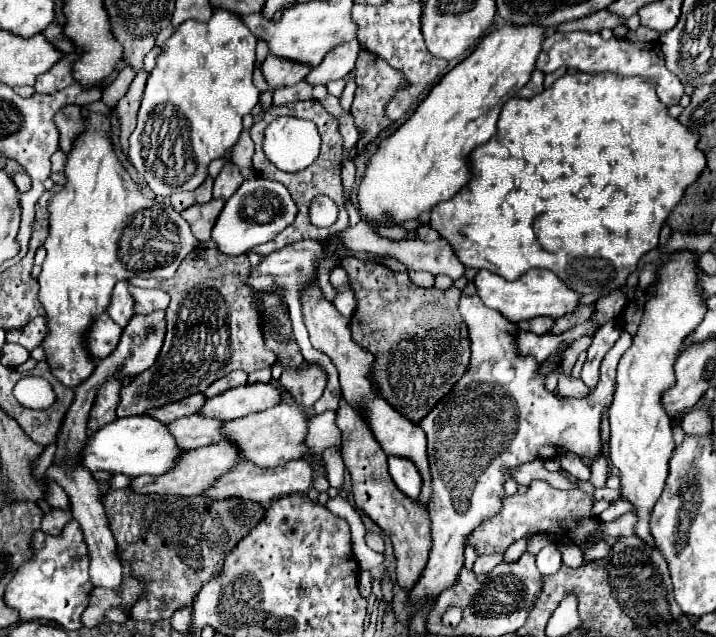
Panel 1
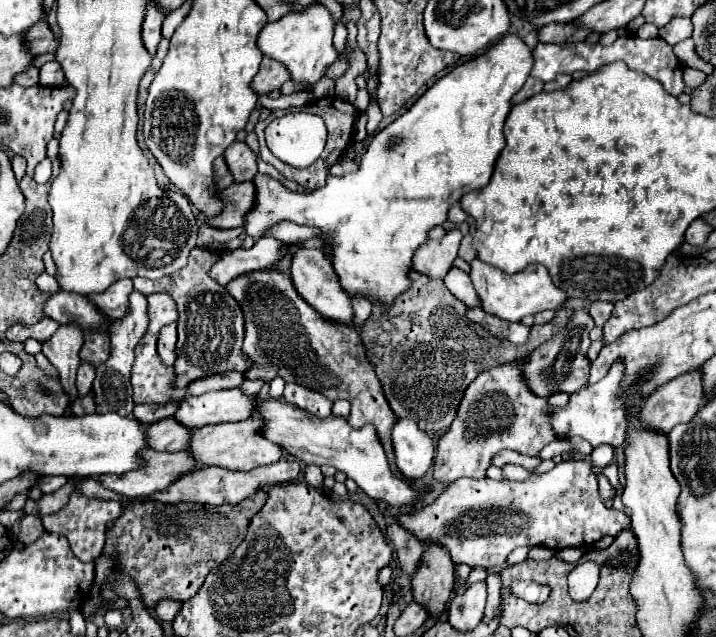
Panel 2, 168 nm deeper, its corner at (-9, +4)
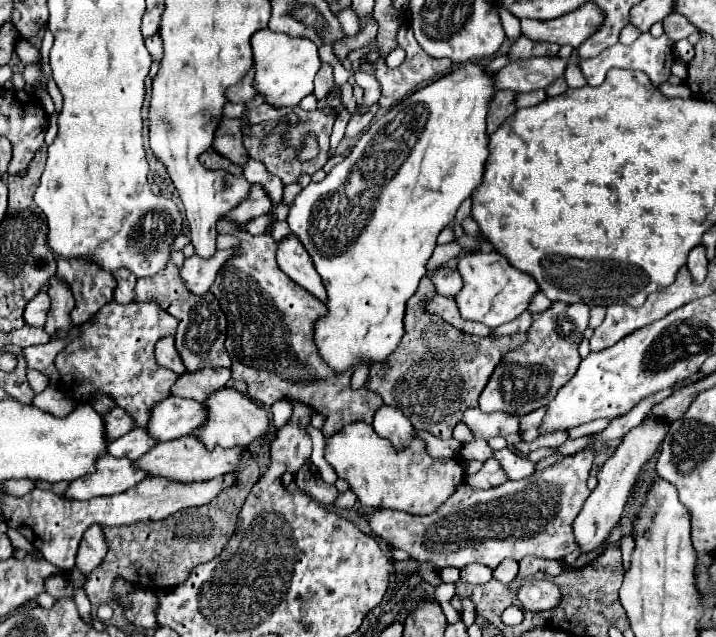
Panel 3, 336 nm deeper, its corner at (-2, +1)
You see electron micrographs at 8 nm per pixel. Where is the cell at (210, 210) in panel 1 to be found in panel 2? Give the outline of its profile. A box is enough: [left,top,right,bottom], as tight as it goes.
[198,182,256,228]

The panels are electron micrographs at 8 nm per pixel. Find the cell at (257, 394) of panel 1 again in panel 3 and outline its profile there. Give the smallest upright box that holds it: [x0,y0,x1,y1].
[147,397,207,441]

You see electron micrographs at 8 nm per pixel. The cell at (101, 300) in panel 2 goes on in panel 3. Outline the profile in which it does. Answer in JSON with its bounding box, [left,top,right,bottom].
[55,257,113,325]

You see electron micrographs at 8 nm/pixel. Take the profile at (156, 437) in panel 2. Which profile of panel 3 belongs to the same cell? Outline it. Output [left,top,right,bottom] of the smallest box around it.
[107,427,157,461]

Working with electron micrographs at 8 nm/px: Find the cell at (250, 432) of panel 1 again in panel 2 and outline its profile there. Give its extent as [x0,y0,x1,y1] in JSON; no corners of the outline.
[186,416,282,470]

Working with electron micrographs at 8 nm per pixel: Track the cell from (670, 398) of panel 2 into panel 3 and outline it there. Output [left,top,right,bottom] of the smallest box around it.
[573,419,669,553]

